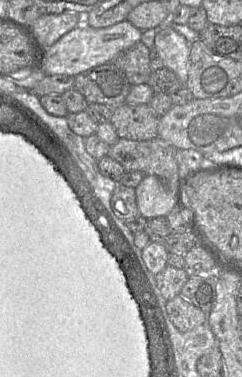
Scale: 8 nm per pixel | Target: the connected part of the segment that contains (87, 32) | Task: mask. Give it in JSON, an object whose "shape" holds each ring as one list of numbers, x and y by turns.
{"shape":[[127,19,103,28,94,28,87,24,78,25,43,51,36,73,43,71,46,75,76,76,102,64,113,62,122,51,141,42,142,34,143,31]]}

